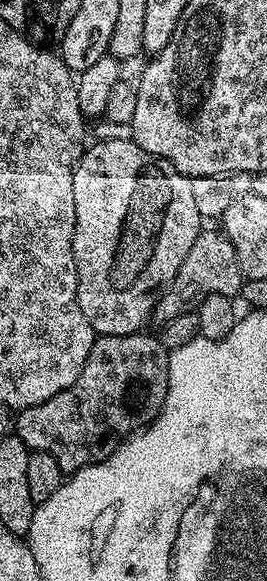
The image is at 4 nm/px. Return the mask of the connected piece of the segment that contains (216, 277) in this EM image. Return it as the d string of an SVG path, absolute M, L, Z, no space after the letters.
M222 230L200 231L199 237L193 242L193 250L189 250L189 254L185 254L185 262L181 262L181 270L177 270L175 277L158 297L154 319L168 322L186 312L194 312L205 298L209 298L209 294L238 297L242 293L244 279L237 262L237 250L233 250L233 242L229 242L227 235Z

